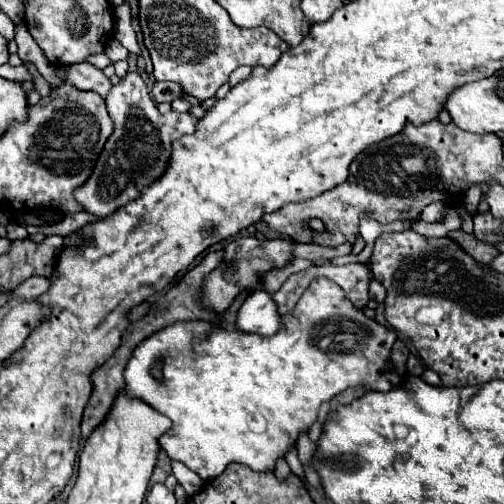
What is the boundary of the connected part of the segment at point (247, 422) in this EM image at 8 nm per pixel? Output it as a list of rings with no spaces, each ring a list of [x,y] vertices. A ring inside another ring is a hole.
[[[318,277],[318,279],[314,279],[310,283],[310,287],[306,289],[306,293],[298,301],[298,305],[288,315],[284,315],[284,329],[278,331],[272,337],[262,337],[262,335],[252,335],[252,333],[240,333],[236,329],[228,331],[228,329],[224,329],[220,325],[218,327],[212,325],[210,321],[176,321],[176,323],[172,323],[172,325],[168,325],[168,327],[152,333],[150,337],[146,337],[134,349],[134,355],[132,355],[132,359],[128,361],[128,365],[124,369],[124,381],[126,381],[124,393],[130,399],[144,401],[146,405],[150,405],[152,409],[156,409],[158,413],[162,413],[168,419],[172,419],[172,427],[164,435],[160,435],[160,439],[158,439],[160,447],[168,453],[170,459],[182,461],[188,469],[192,469],[194,473],[198,473],[204,481],[210,481],[216,475],[220,475],[226,469],[228,463],[242,463],[242,465],[248,465],[250,469],[254,469],[254,471],[264,471],[264,469],[274,469],[276,459],[282,457],[288,451],[288,447],[296,443],[298,433],[306,431],[316,421],[318,409],[320,409],[320,405],[324,401],[330,401],[332,397],[336,397],[344,389],[356,387],[356,385],[366,385],[366,387],[376,389],[376,391],[390,391],[392,387],[400,385],[402,377],[394,375],[394,371],[390,371],[390,367],[388,367],[388,357],[390,357],[390,349],[392,349],[394,341],[396,341],[396,333],[394,331],[388,331],[386,327],[382,327],[374,319],[368,319],[362,311],[354,309],[352,303],[346,299],[344,291],[334,281]],[[154,365],[160,365],[162,379],[158,379],[158,377],[152,375],[152,367]]]

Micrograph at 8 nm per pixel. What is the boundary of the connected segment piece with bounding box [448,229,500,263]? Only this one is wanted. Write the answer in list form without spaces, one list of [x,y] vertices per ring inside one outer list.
[[[462,229],[450,231],[448,237],[456,239],[456,241],[464,247],[464,251],[470,253],[470,255],[472,255],[476,261],[480,261],[480,263],[492,263],[492,257],[496,257],[496,253],[500,253],[500,251],[496,249],[496,245],[486,243],[486,241],[480,241],[480,239],[474,237],[474,233],[464,233]]]

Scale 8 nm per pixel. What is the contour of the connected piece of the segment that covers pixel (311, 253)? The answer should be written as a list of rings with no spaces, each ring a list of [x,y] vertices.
[[[296,243],[294,245],[294,255],[296,257],[304,257],[304,259],[318,259],[318,257],[326,257],[326,259],[334,259],[338,255],[348,255],[350,253],[350,245],[338,245],[338,247],[322,247],[316,243]]]

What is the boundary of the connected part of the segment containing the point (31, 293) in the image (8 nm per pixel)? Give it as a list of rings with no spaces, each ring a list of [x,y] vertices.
[[[32,277],[28,281],[24,281],[22,285],[16,287],[14,297],[16,299],[32,299],[32,297],[40,297],[50,289],[50,279],[44,277]]]

